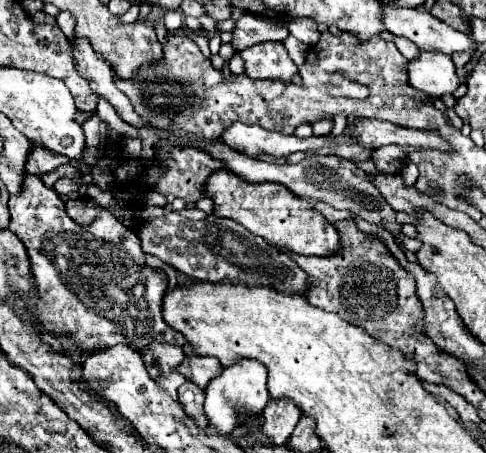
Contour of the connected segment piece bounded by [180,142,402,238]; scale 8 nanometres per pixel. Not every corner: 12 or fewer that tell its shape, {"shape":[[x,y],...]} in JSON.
{"shape":[[196,144],[248,182],[278,182],[306,200],[388,228],[394,210],[366,172],[338,156],[268,164],[226,144]]}

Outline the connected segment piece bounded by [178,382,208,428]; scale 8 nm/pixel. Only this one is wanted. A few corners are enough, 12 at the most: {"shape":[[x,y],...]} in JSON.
{"shape":[[184,382],[178,400],[200,428],[206,428],[204,390]]}

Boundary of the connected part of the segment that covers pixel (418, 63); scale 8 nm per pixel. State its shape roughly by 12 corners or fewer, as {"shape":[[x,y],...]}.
{"shape":[[420,52],[410,60],[412,88],[432,98],[460,86],[452,58]]}

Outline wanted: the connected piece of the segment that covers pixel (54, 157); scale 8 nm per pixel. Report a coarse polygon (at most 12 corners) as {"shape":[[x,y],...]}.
{"shape":[[42,146],[28,154],[28,174],[42,176],[60,166],[60,154]]}

